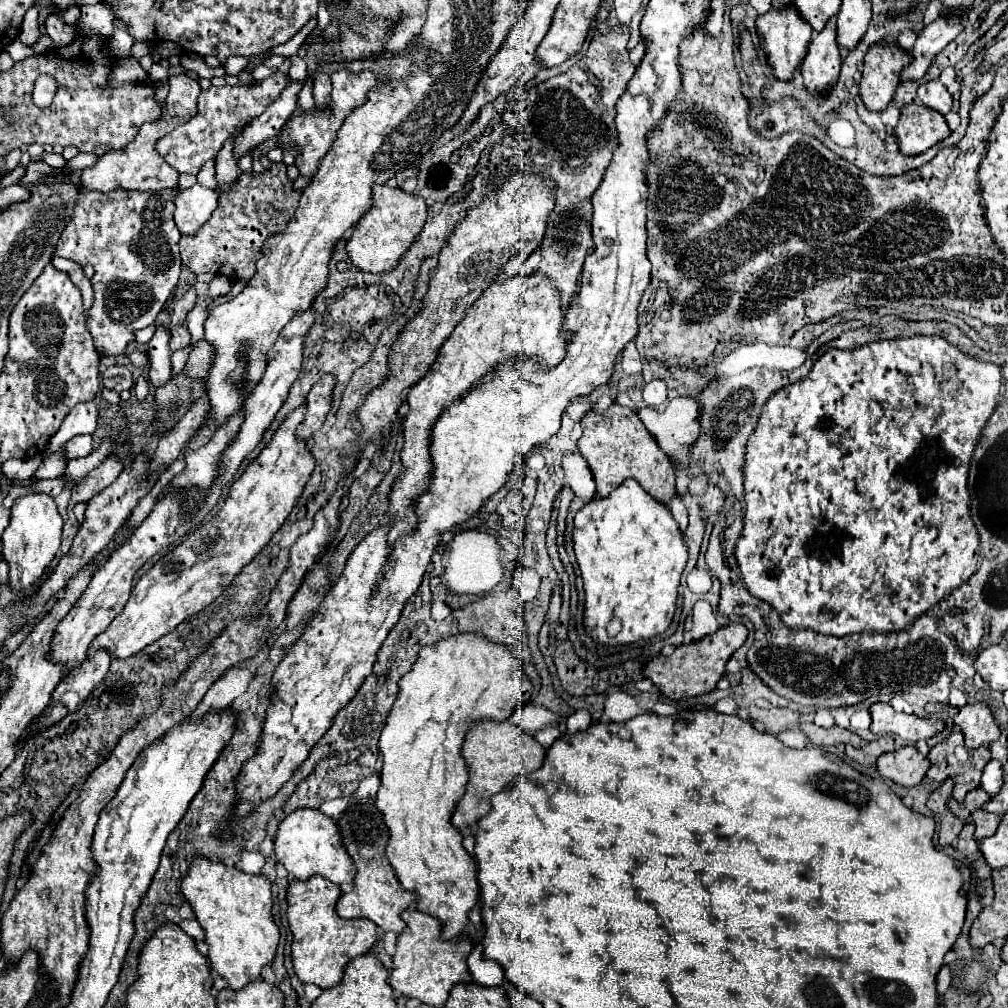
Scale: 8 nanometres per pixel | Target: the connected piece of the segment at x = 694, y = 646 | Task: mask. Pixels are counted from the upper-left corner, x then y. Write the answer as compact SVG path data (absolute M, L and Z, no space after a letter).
M744 624L724 626L716 634L708 636L700 642L692 642L688 646L674 648L674 652L670 656L658 656L658 658L650 660L644 666L644 676L648 680L652 680L658 686L658 690L670 700L682 700L682 696L708 694L716 688L716 682L724 676L726 662L730 660L734 650L738 650L744 644L746 636L748 636L748 630Z

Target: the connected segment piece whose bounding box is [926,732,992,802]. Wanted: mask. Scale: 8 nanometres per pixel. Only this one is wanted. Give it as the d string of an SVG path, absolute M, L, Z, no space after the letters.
M952 732L950 738L946 738L944 742L936 744L934 748L930 748L930 754L928 754L928 760L930 760L930 768L928 768L928 778L936 780L936 782L944 782L946 778L952 778L954 780L954 792L952 796L962 802L966 792L968 790L974 790L978 788L980 784L980 774L982 774L982 768L986 766L986 762L990 760L990 750L988 748L976 748L976 750L970 750L964 746L964 736L960 732Z

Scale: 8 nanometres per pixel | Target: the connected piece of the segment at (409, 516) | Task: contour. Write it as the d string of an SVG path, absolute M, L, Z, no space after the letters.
M542 274L526 278L516 276L504 282L494 282L488 290L484 290L476 304L466 310L464 320L454 328L450 338L438 350L438 358L430 372L410 388L406 398L410 408L402 424L404 448L400 452L404 468L394 480L390 506L386 510L386 518L390 520L388 546L394 546L400 536L416 532L414 504L428 490L428 476L434 470L430 458L430 432L446 406L468 394L480 382L490 382L498 370L504 370L504 366L534 362L534 368L538 370L554 368L566 354L566 342L558 336L562 320L560 294Z

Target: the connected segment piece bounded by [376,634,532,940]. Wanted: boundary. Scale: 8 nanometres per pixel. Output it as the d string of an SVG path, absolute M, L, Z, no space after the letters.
M462 634L420 650L416 664L400 680L400 692L386 718L386 726L382 728L378 742L382 752L382 786L376 796L376 808L382 812L390 830L386 858L396 870L400 884L418 894L418 910L444 922L442 938L446 940L464 932L468 912L478 902L476 862L464 850L462 834L450 822L458 800L464 796L464 786L468 784L468 770L462 758L466 732L480 720L506 720L514 708L528 702L530 696L532 684L526 680L514 650L492 646L492 642L484 642L484 638L476 634Z

